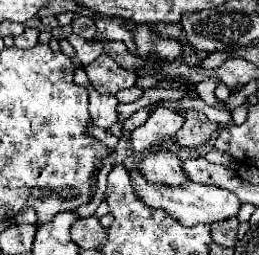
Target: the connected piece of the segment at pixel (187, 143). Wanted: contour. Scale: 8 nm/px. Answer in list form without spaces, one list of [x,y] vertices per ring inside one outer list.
[[[179,111],[185,121],[183,121],[183,127],[175,133],[175,143],[179,147],[197,147],[197,145],[203,145],[207,143],[215,131],[219,129],[217,123],[211,123],[201,111]]]

